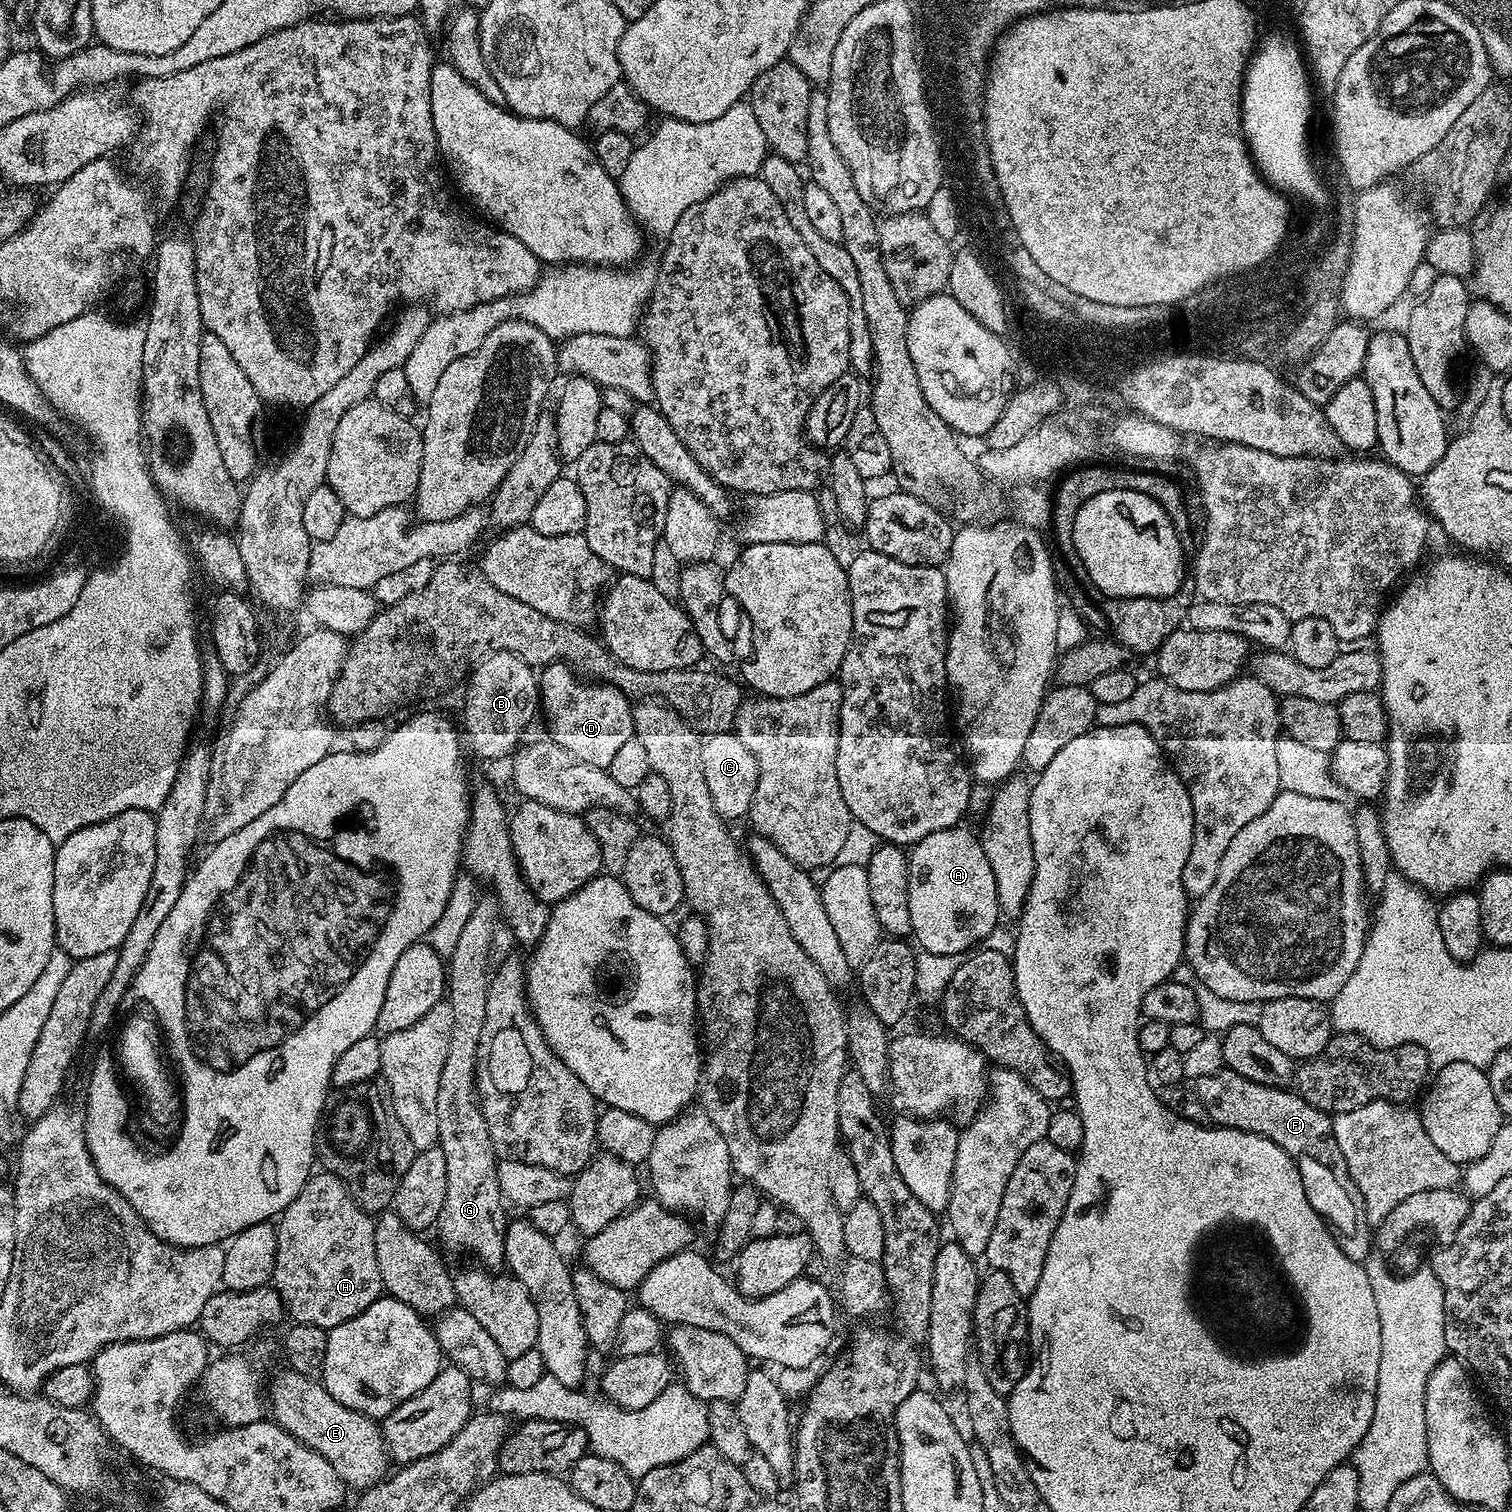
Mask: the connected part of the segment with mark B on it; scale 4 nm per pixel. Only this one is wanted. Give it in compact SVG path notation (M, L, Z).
M491 652L484 657L467 677L468 693L464 696L464 728L468 731L466 744L472 747L476 756L484 760L500 760L504 756L509 757L519 745L519 738L524 728L531 722L535 712L537 715L539 707L539 681L537 680L533 667L520 656L512 652Z

